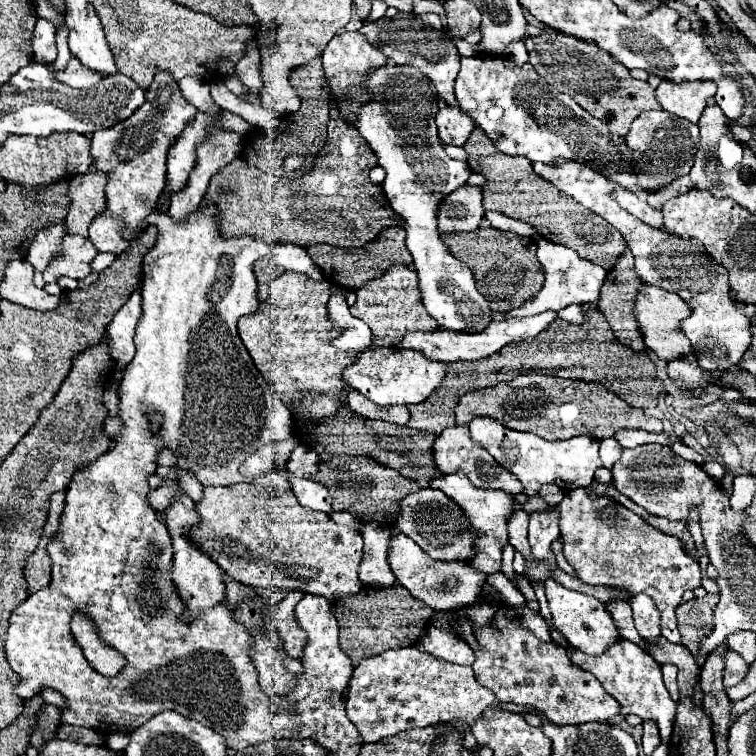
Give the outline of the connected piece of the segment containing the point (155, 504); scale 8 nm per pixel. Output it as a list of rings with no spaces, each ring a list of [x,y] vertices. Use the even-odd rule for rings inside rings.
[[[164,480],[158,490],[152,490],[152,492],[150,492],[148,502],[150,502],[150,506],[158,512],[158,518],[162,518],[162,512],[164,512],[166,506],[170,504],[170,498],[172,498],[174,490],[176,490],[176,486],[174,486],[170,480]]]

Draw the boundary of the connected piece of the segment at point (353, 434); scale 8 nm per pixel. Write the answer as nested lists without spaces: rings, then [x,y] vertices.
[[[342,406],[332,420],[326,420],[316,430],[312,430],[310,438],[304,444],[316,450],[320,460],[328,460],[334,456],[344,456],[344,454],[368,456],[384,466],[398,470],[406,478],[416,480],[420,488],[428,488],[434,476],[442,476],[442,472],[438,472],[438,466],[434,464],[434,440],[436,440],[434,432],[370,420],[364,416],[358,416],[348,406]]]

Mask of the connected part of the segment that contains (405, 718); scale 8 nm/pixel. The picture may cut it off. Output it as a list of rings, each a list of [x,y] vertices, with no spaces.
[[[408,646],[366,658],[358,668],[354,668],[346,712],[364,742],[378,742],[386,736],[396,736],[438,722],[460,720],[472,726],[490,706],[502,706],[517,714],[528,712],[523,705],[500,704],[488,688],[476,682],[470,666],[450,664],[430,656],[428,652],[420,652],[416,646]]]

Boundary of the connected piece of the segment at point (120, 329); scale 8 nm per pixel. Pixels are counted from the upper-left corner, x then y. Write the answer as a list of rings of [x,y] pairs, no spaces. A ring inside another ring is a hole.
[[[138,286],[136,292],[116,312],[116,316],[112,318],[112,322],[106,328],[110,356],[114,360],[116,370],[128,366],[134,358],[134,330],[142,316],[140,304],[142,304],[142,296],[140,296],[140,286]]]

